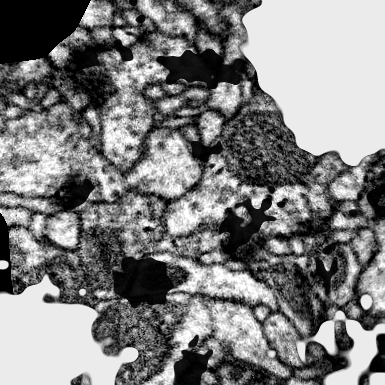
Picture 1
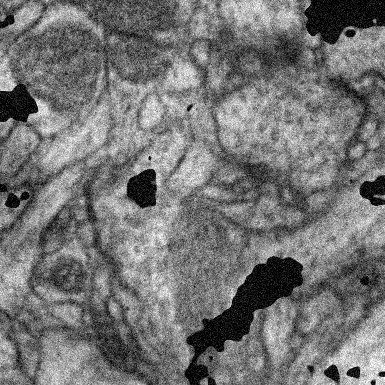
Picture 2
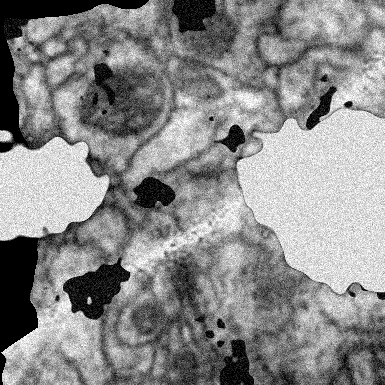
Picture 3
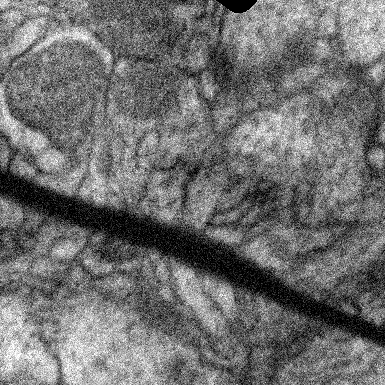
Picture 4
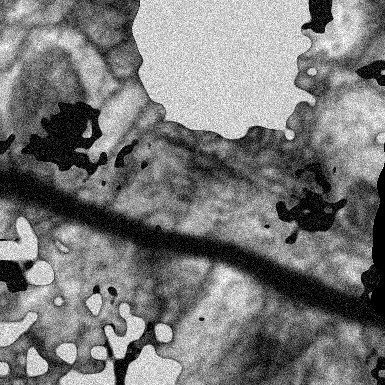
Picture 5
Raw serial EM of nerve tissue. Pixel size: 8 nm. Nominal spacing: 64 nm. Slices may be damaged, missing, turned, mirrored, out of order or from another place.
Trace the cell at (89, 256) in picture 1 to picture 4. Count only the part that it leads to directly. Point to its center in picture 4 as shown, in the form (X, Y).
(132, 96)

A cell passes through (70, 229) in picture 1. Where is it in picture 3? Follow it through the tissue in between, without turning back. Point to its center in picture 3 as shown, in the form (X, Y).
(277, 50)

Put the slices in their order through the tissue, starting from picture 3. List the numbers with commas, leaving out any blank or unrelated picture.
3, 5, 2, 4, 1

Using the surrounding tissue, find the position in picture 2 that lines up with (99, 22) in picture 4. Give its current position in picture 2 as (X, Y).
(93, 3)

